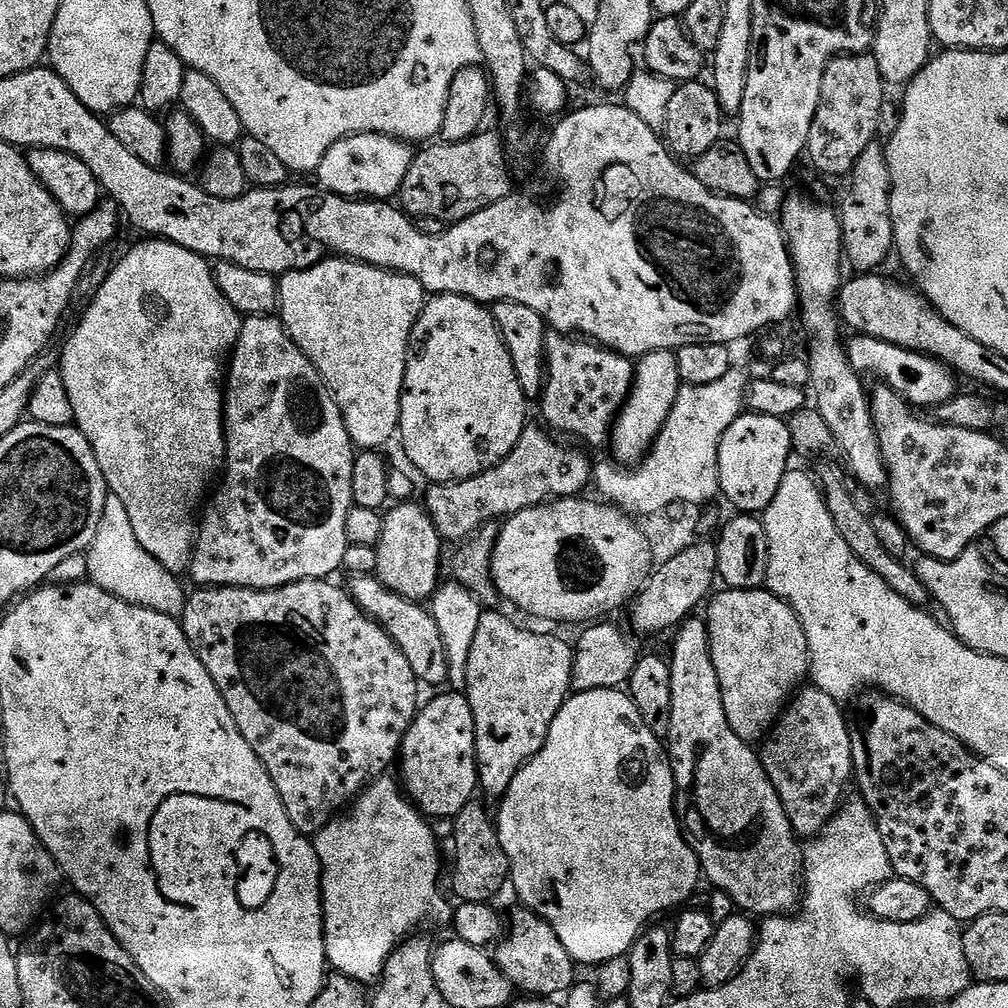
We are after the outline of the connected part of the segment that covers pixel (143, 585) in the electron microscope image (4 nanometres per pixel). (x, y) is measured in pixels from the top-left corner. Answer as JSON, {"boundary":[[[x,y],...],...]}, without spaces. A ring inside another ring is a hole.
{"boundary":[[[111,494],[106,498],[102,522],[98,526],[98,534],[87,553],[87,558],[87,579],[109,592],[111,596],[117,596],[119,600],[125,600],[134,606],[158,610],[158,614],[183,617],[188,596],[180,585],[181,577],[166,570],[162,562],[142,550],[142,542],[138,542],[134,534],[134,525],[130,523],[130,514],[126,514],[122,498]]]}

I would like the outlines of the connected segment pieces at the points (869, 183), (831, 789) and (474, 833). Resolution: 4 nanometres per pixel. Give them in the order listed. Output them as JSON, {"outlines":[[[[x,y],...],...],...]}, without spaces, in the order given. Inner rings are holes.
{"outlines":[[[[873,142],[862,150],[858,162],[854,162],[852,171],[847,177],[848,193],[844,196],[844,205],[838,208],[840,232],[844,236],[846,260],[856,267],[860,274],[872,274],[888,252],[893,251],[892,238],[892,183],[884,153],[885,145]]],[[[815,686],[801,687],[799,691],[793,695],[787,707],[785,707],[780,719],[776,721],[775,728],[768,733],[758,752],[760,765],[766,770],[770,782],[774,786],[774,790],[778,794],[782,806],[786,810],[786,818],[790,818],[790,826],[793,832],[800,838],[815,838],[823,832],[824,828],[835,818],[836,813],[840,811],[842,805],[845,803],[846,795],[844,796],[844,791],[847,790],[848,784],[850,788],[854,780],[854,769],[852,767],[852,742],[854,739],[854,732],[848,729],[848,720],[844,717],[844,712],[840,708],[843,708],[841,701],[835,700],[835,698],[823,692],[820,688]]],[[[473,800],[462,808],[453,819],[454,824],[454,882],[452,884],[458,900],[468,903],[489,903],[509,881],[509,858],[502,849],[496,825],[479,801]]]]}

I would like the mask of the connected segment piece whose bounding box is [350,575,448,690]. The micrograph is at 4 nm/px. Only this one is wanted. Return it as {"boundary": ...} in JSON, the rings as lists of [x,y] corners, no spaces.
{"boundary":[[[353,575],[350,581],[352,581],[350,595],[353,602],[375,624],[381,624],[386,634],[390,634],[398,650],[406,654],[406,662],[410,662],[410,670],[414,670],[420,685],[425,689],[443,689],[448,684],[448,659],[446,646],[442,642],[442,633],[438,631],[438,622],[434,622],[431,611],[423,603],[393,596],[375,575]]]}

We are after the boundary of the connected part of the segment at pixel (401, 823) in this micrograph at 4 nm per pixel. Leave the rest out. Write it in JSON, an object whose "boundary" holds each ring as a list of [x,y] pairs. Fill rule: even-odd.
{"boundary":[[[385,774],[380,777],[379,780],[373,780],[371,784],[368,785],[367,788],[364,789],[363,792],[360,793],[359,796],[356,797],[354,803],[345,811],[343,814],[337,815],[336,819],[331,820],[326,827],[323,828],[321,832],[316,833],[314,837],[314,843],[316,846],[316,853],[318,854],[318,858],[320,859],[320,894],[324,902],[324,945],[326,946],[326,954],[328,955],[328,963],[331,965],[333,969],[341,976],[349,976],[350,978],[354,978],[358,981],[359,984],[365,986],[372,986],[379,981],[380,977],[384,975],[384,967],[386,966],[386,962],[392,957],[392,953],[395,952],[397,946],[399,944],[403,944],[405,940],[409,939],[417,931],[416,928],[419,924],[424,924],[428,920],[428,916],[432,916],[435,912],[440,912],[444,908],[444,896],[440,893],[440,848],[436,845],[436,836],[432,833],[432,828],[427,819],[418,811],[415,804],[412,803],[411,800],[408,799],[403,787],[395,779],[391,780],[391,775]]]}

